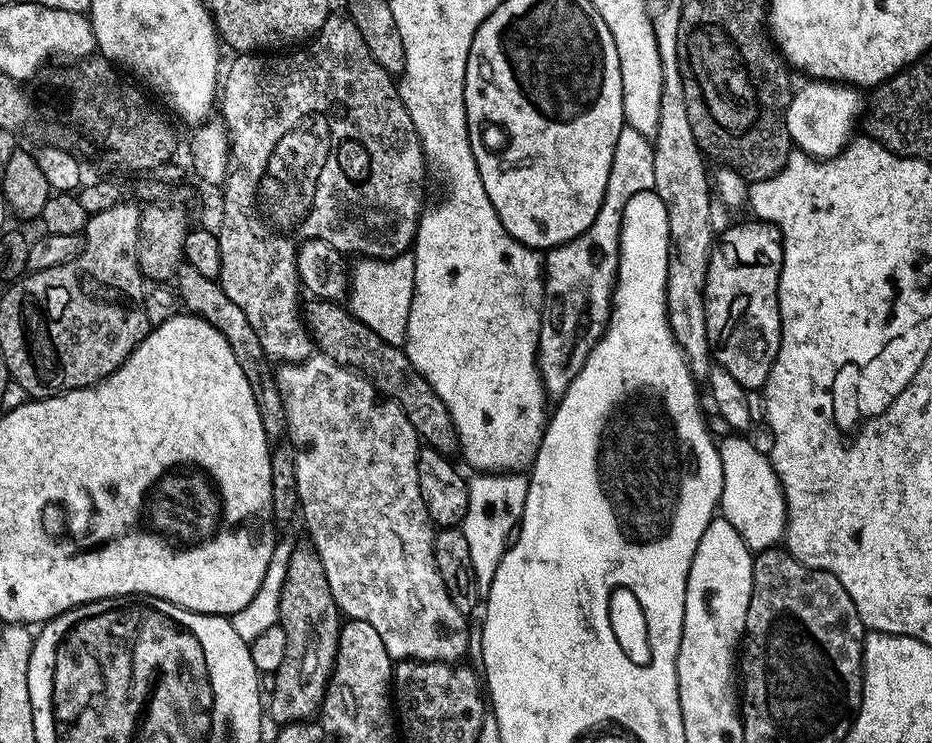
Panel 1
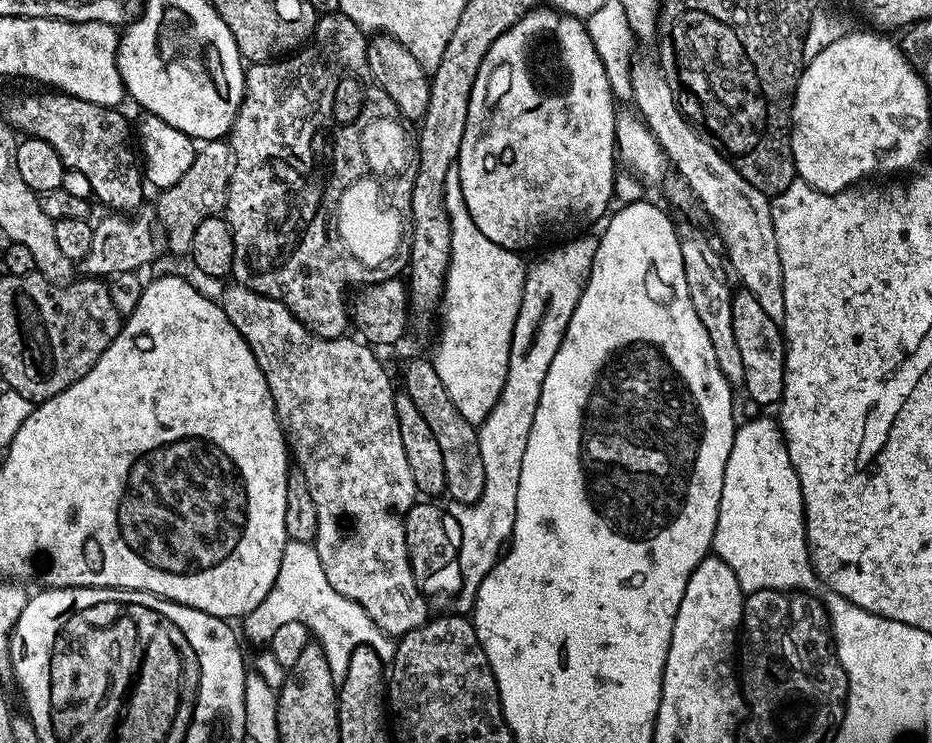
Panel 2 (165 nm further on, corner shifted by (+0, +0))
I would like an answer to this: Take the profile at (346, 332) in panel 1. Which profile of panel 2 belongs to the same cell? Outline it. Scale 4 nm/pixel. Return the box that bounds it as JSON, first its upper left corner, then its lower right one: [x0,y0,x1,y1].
[402,359,486,503]

